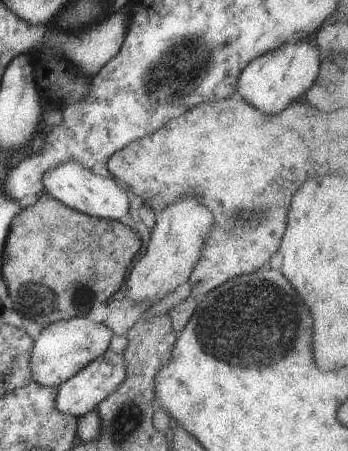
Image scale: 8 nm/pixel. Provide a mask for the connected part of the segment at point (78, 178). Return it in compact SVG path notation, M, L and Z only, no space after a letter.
M70 162L58 164L43 173L41 182L44 188L43 194L90 217L118 221L121 216L127 213L127 196L125 191L115 183L115 179L95 175L89 169L84 169L78 164Z

